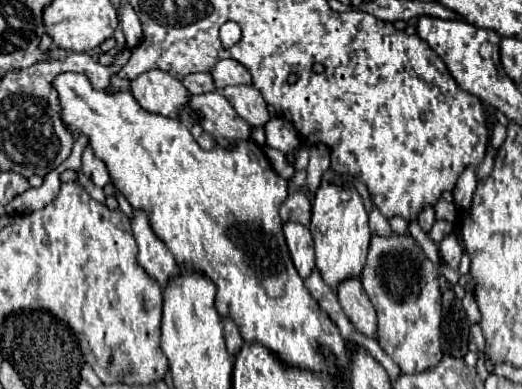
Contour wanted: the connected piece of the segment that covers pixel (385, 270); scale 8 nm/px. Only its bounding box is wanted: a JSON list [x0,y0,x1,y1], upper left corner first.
[361,233,441,373]

